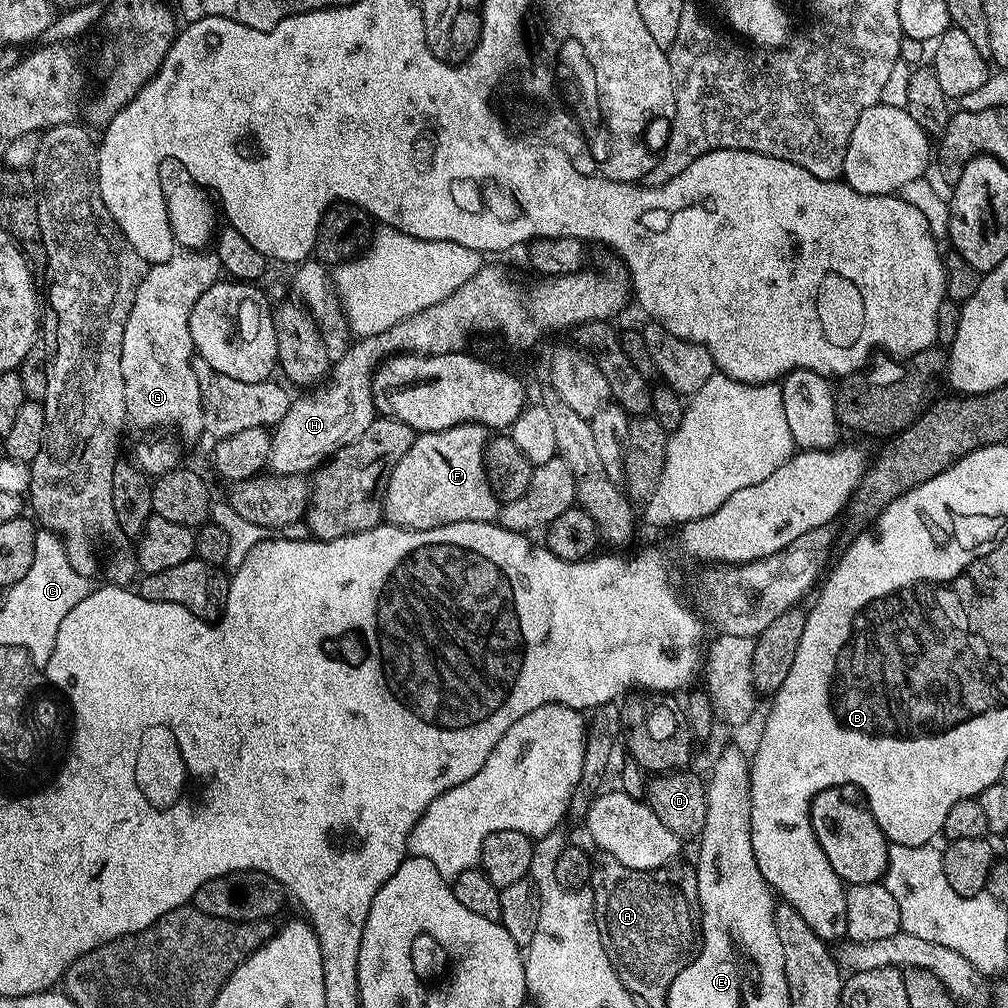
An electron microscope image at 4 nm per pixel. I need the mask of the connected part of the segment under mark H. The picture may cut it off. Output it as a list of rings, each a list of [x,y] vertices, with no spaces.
[[[477,267],[474,276],[458,286],[450,298],[442,298],[442,302],[390,326],[390,330],[382,334],[357,339],[356,345],[337,364],[335,361],[331,365],[326,379],[305,391],[308,392],[305,396],[297,395],[280,423],[275,425],[272,452],[268,455],[271,471],[284,476],[311,473],[339,448],[358,439],[378,419],[376,404],[372,401],[372,375],[380,360],[382,364],[397,354],[422,357],[454,354],[460,352],[460,346],[472,332],[500,330],[508,334],[512,342],[538,338],[537,321],[525,316],[519,301],[508,295],[504,282],[501,267]]]

